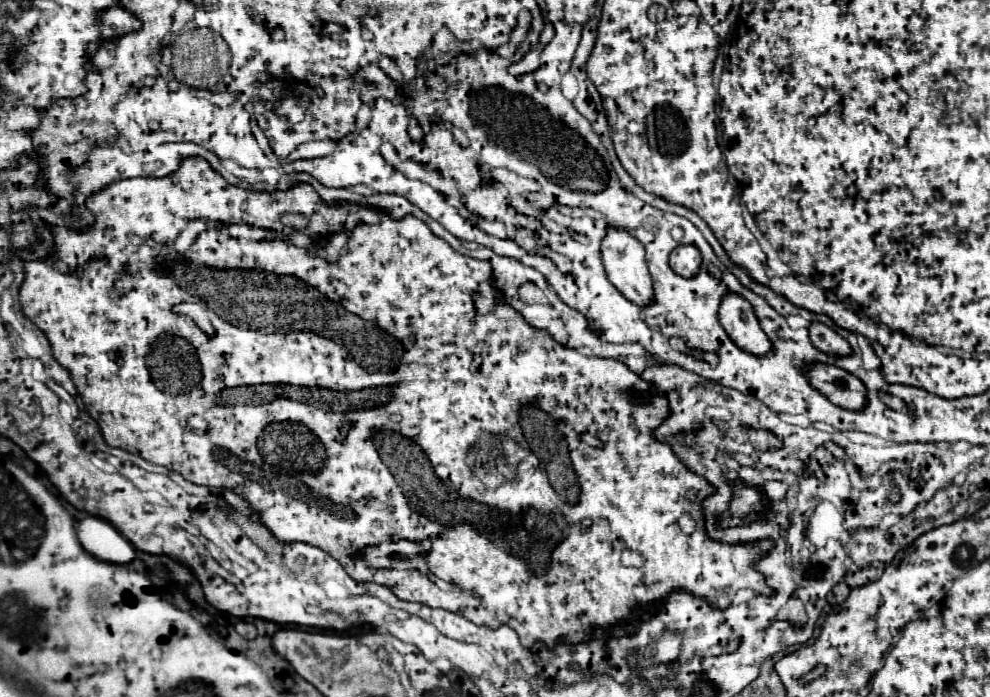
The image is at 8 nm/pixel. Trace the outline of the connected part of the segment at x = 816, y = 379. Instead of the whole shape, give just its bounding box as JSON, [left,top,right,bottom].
[804,363,866,411]

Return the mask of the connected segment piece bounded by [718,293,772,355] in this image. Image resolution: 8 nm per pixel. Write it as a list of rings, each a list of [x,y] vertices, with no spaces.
[[[728,293],[720,301],[718,319],[728,337],[752,355],[766,355],[772,349],[770,339],[762,331],[752,305],[738,293]]]

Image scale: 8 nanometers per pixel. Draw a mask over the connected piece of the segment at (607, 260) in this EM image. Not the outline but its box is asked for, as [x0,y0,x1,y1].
[602,227,652,305]

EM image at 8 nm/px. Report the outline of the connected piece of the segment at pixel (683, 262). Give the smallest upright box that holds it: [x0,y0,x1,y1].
[670,245,700,277]

